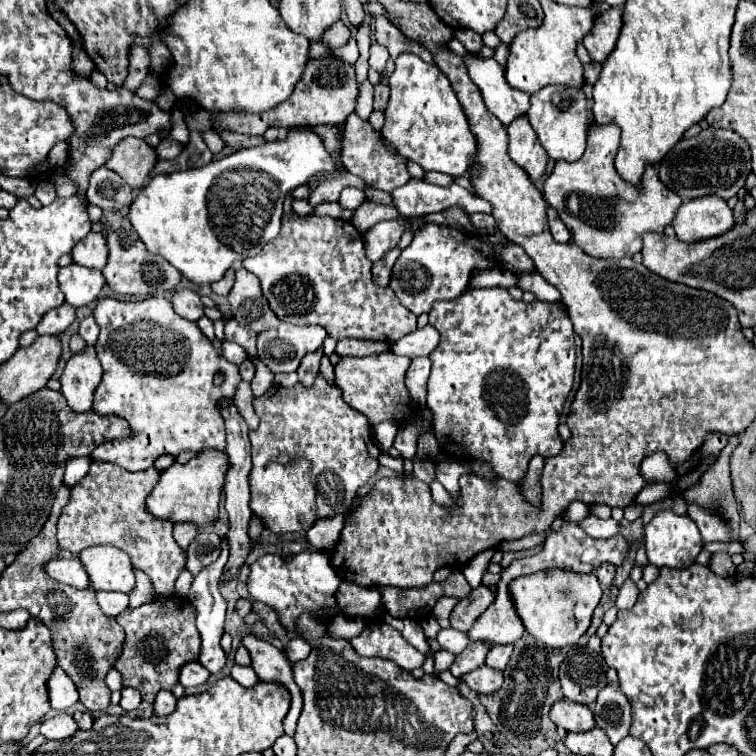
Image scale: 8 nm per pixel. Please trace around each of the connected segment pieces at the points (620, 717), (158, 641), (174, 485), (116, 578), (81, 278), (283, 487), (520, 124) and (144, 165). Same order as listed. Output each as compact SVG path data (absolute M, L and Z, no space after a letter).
M605 685L597 695L593 715L597 727L607 733L613 745L617 745L623 737L629 735L631 705L627 697L621 693L621 689Z
M181 595L175 597L153 599L137 609L127 609L117 617L117 623L125 629L125 643L115 669L123 675L123 687L139 689L147 703L155 699L157 691L171 689L179 679L179 667L195 661L199 655L201 643L195 627L195 607L189 599Z
M215 449L202 451L185 464L175 461L171 467L161 471L159 483L147 497L147 511L151 511L151 515L159 519L167 519L173 523L193 523L197 527L211 525L217 519L225 471L227 471L227 455Z
M95 545L81 551L81 561L91 577L93 589L131 593L135 587L135 573L125 551L111 545Z
M75 263L59 271L59 285L61 285L61 291L65 293L65 301L73 307L81 307L99 297L105 285L105 279L101 271L79 267Z
M319 373L313 387L273 385L253 401L261 417L257 429L249 431L253 445L253 469L249 475L249 507L275 533L309 529L321 517L349 511L357 489L375 475L379 447L367 417L353 411L341 399L341 391Z
M527 115L523 119L515 119L511 127L507 127L509 133L509 157L527 171L531 181L537 181L547 167L547 153L543 151Z
M127 137L121 139L111 151L111 159L107 159L105 167L115 171L129 183L133 189L141 189L147 181L149 171L157 161L157 153L143 139Z

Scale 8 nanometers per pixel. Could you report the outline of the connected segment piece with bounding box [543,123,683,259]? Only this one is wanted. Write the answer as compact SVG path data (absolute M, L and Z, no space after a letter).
M591 123L583 157L573 163L555 161L555 167L543 185L545 201L559 213L559 219L571 233L571 241L597 259L633 257L643 247L641 235L647 231L663 231L683 203L679 195L663 187L657 171L651 167L647 167L641 179L643 191L637 191L637 187L619 177L613 167L619 135L621 131L615 125Z

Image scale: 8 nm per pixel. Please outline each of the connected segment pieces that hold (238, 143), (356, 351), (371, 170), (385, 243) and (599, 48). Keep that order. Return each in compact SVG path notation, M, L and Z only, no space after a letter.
M221 133L223 141L229 143L235 149L245 149L245 147L255 147L259 143L265 143L263 137L247 137L247 135L237 135L237 133Z
M341 339L337 341L337 353L341 357L365 357L373 353L383 353L389 349L389 343L379 343L379 341L359 341L359 339Z
M351 113L347 117L345 141L343 141L343 149L341 149L341 161L345 163L345 169L349 173L361 177L365 181L365 185L381 189L381 191L393 191L393 189L405 185L411 179L411 175L407 173L407 159L387 151L385 145L381 143L381 133L375 131L369 125L369 121L359 119L355 113Z
M383 220L375 223L365 235L365 251L367 257L375 263L379 261L389 249L393 249L399 243L399 237L403 235L405 226L403 221Z
M611 7L599 13L589 35L583 37L583 45L589 51L589 57L593 61L603 63L607 55L615 49L619 31L621 31L621 9L619 7Z

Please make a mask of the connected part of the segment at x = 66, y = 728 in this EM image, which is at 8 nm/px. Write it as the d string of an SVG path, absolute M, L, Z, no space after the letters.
M59 713L41 723L41 735L45 739L67 739L75 735L75 731L77 731L77 723L67 713Z

